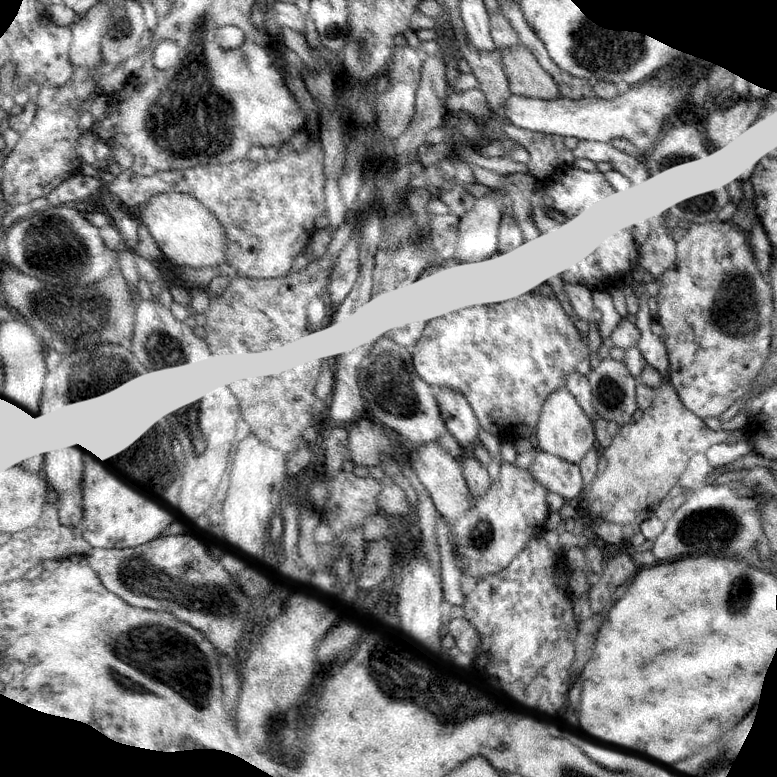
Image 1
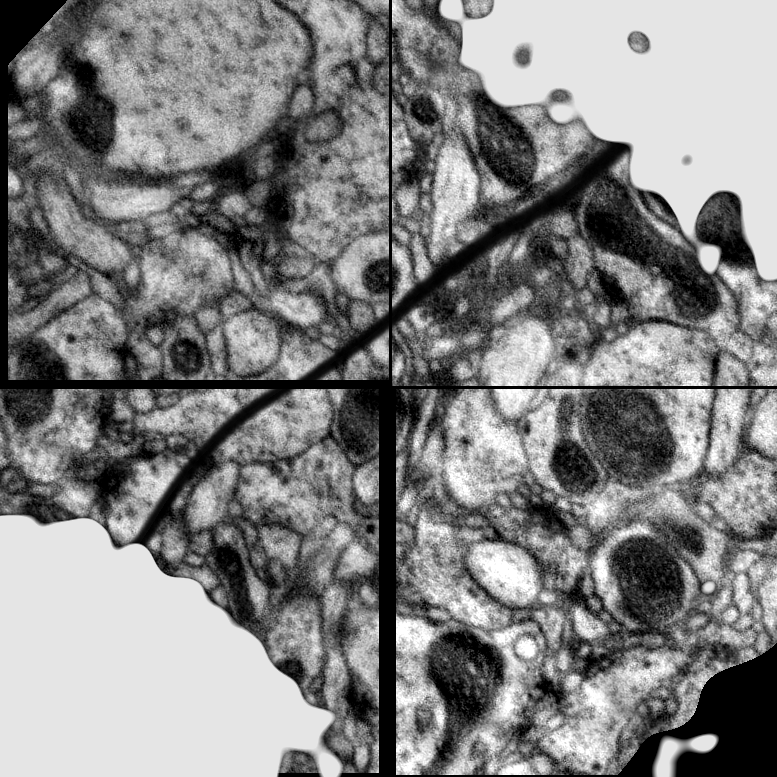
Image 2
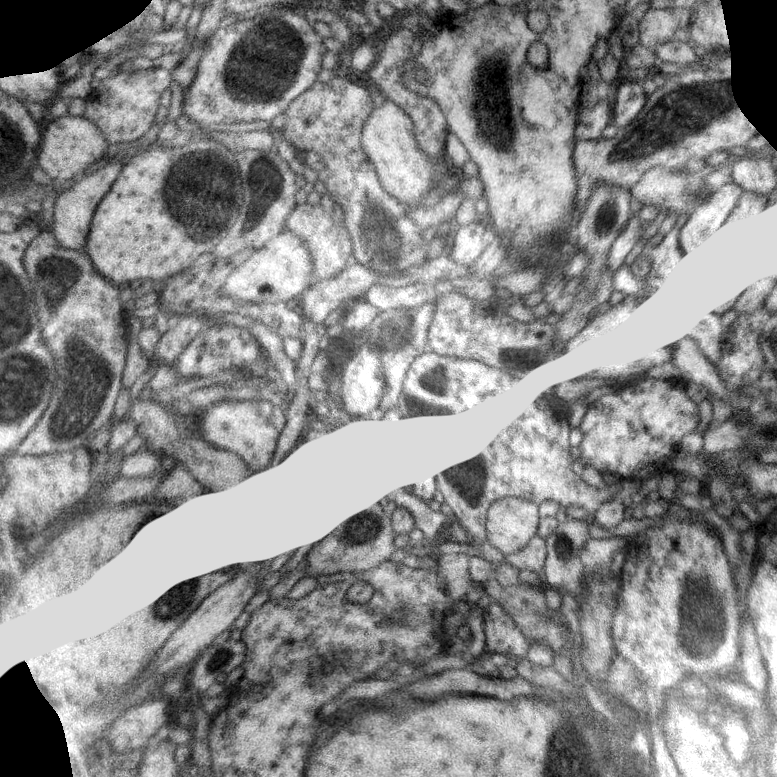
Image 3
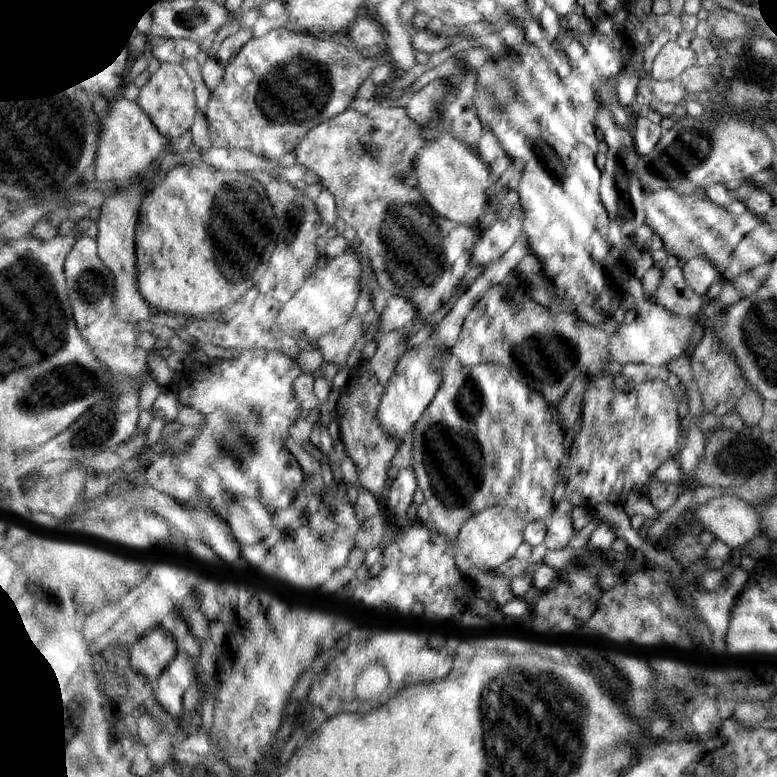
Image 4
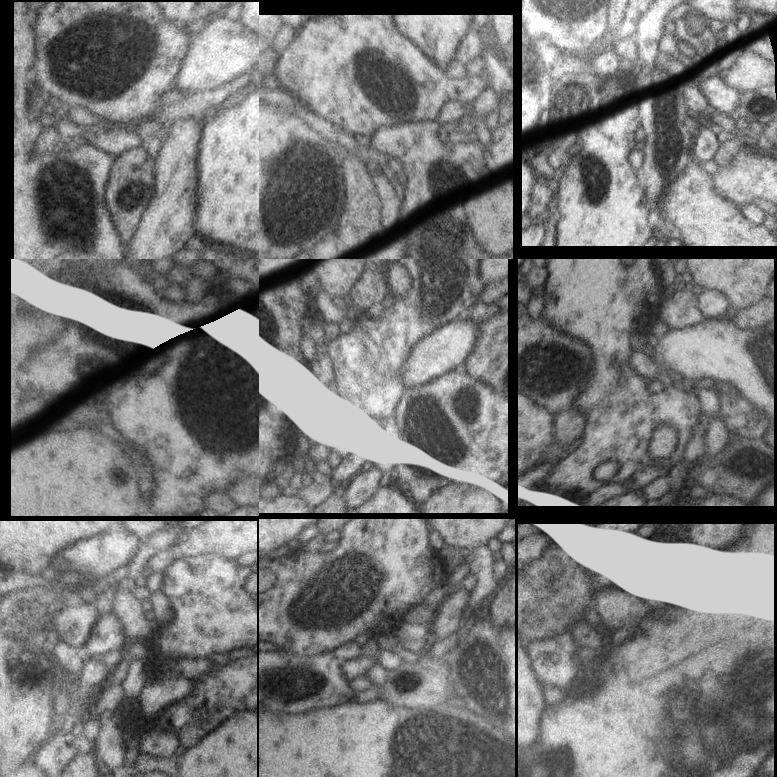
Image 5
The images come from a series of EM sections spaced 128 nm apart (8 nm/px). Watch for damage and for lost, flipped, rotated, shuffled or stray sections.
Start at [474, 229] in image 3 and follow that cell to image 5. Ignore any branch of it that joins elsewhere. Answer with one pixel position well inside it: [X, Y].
[503, 262]

